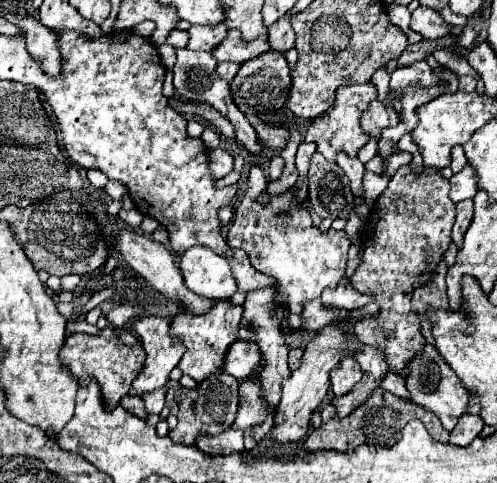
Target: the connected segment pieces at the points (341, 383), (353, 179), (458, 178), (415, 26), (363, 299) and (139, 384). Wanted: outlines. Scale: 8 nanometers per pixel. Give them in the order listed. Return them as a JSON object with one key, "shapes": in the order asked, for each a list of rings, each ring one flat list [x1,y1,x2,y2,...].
{"shapes":[[[344,357,340,367,330,373,330,379,334,395,346,395,346,391,350,391,362,379,362,369,354,357]],[[338,155,336,159,338,167,342,167,350,179,350,185,352,185,352,193,354,195,364,195,364,189,362,189,362,175,364,175,364,165,358,157,350,159,350,155]],[[466,165,460,173,456,173,456,175,450,177,450,185,452,185,450,199,452,199,454,203,464,201,464,199,472,199,472,197,476,195,476,191,478,191,476,181,478,181,478,177,476,177,474,167]],[[418,7,416,11,412,11,410,29,420,33,424,39,442,39,450,35,450,25,444,23,438,11,432,11,428,7]],[[338,285,338,287,334,287,334,289,326,289,320,299,322,299,322,303,326,303,326,305,330,305,330,307,338,307,338,309,346,309,346,311,364,307,366,303,372,301,370,295,358,293,352,285,348,285,348,287]],[[144,315,132,321,132,331,140,337,146,351,146,361,132,387,136,395,166,385,170,371,178,365,186,347,170,335,170,319,158,315]]]}

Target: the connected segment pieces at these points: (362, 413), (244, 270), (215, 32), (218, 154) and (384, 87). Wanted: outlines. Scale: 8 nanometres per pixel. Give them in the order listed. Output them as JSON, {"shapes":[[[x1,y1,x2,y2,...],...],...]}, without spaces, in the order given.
{"shapes":[[[378,387,378,389,372,391,370,399,366,403,362,403,362,407,354,409,350,413,350,417,346,417,346,419,338,417,338,413,334,411,332,403,324,405,322,407,322,425,308,435,308,439,304,441,304,447,308,451,318,451,318,449,354,451,354,447,358,447,362,443,394,445,402,437,404,425,408,421,412,421,412,419,424,421,426,429,430,431,430,435,434,435,434,439,438,439,438,441,448,441,450,439,450,433,442,427,442,423,438,423,438,417,432,411,426,411,424,407,418,407,414,403,406,403,406,399,398,399,396,395,390,395,388,391,382,391]],[[244,255,244,263,230,263,234,279,240,287,240,291,252,291,252,289,260,289,260,287,268,287,268,285,276,285,274,279,270,279,268,275,262,275,260,271,254,271,254,267,250,265,250,259]],[[218,23,218,27,190,27,188,35,188,49,192,51,212,51,224,37,226,37,226,25]],[[208,149,208,167,212,171,212,177,214,179,220,179,224,175,228,175,232,171,232,165,234,165,234,159,228,151,224,149]],[[385,67,379,68,372,76,371,82,374,83,379,101,386,101,387,95,390,92,390,74,386,71]]]}

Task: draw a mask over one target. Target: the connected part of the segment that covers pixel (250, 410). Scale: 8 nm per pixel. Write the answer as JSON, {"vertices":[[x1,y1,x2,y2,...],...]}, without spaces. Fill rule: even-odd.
{"vertices":[[252,375,250,379,244,379,238,385,238,415,234,425,236,427,256,427,260,423,264,423,264,419,268,419,270,415,270,407,266,403,266,399,262,399,262,383,258,375]]}

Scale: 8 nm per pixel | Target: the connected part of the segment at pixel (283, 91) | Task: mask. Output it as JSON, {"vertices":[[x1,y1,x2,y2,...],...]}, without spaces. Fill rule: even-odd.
{"vertices":[[274,49,242,63,238,69,238,75,230,81,230,93,236,107,240,107,244,115,256,115,264,119,278,115,286,107,290,87,292,87,292,79,290,79,288,61,284,59,284,53,278,53]]}

